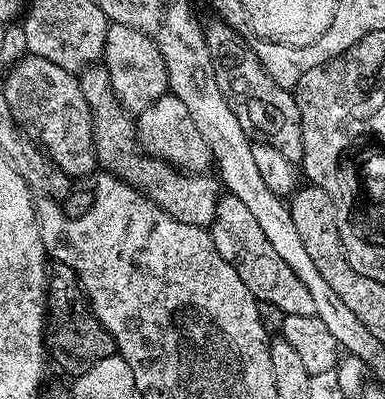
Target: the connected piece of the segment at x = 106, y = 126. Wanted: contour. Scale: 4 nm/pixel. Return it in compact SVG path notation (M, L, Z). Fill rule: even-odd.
M103 65L84 68L78 75L82 97L90 105L94 126L96 128L96 161L107 174L116 175L126 181L134 190L141 191L154 205L158 205L174 221L194 225L205 229L211 228L216 207L220 203L222 187L211 174L189 173L172 166L165 159L157 159L142 149L139 134L136 130L137 120L133 112L123 107L110 85L108 70Z

